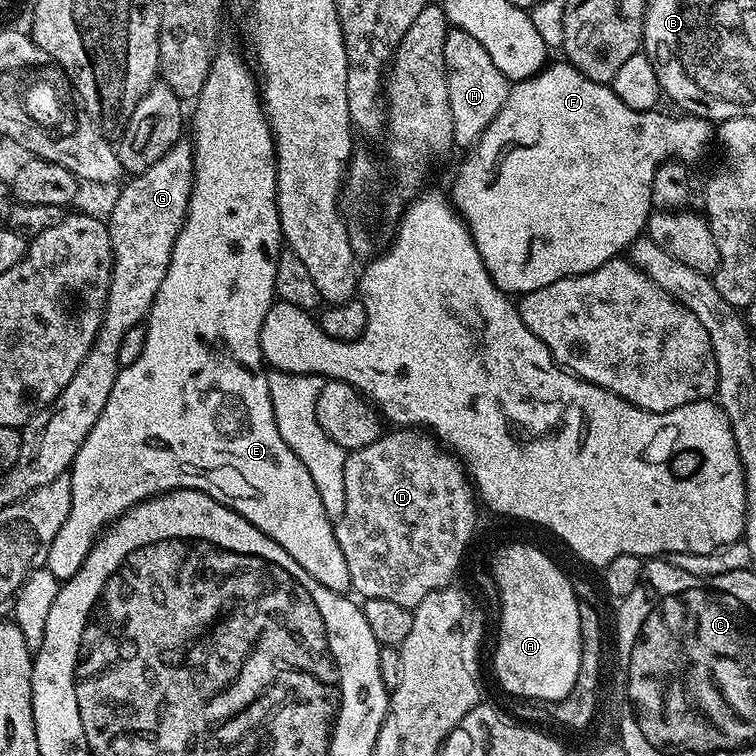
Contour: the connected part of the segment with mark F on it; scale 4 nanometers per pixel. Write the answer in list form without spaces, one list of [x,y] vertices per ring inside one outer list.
[[[555,62],[549,63],[538,74],[534,74],[529,80],[517,80],[509,87],[508,97],[506,102],[502,106],[502,110],[498,110],[498,114],[494,118],[494,122],[490,122],[490,126],[486,126],[486,130],[478,138],[478,142],[472,145],[468,156],[460,164],[460,169],[456,172],[456,181],[452,184],[452,192],[450,191],[450,199],[456,209],[459,212],[461,218],[465,224],[468,225],[470,234],[474,238],[474,246],[478,246],[478,254],[482,254],[482,262],[486,266],[486,270],[490,274],[490,278],[499,288],[509,294],[523,294],[526,292],[533,292],[534,290],[542,290],[542,286],[550,286],[550,282],[558,282],[562,278],[570,278],[571,276],[581,276],[586,274],[590,270],[594,270],[598,266],[602,266],[606,262],[617,259],[635,240],[641,239],[642,233],[647,229],[648,217],[653,211],[652,207],[652,183],[654,182],[654,174],[658,170],[658,166],[664,163],[665,160],[677,159],[681,162],[693,162],[708,148],[708,143],[711,145],[714,140],[714,128],[709,121],[691,114],[680,114],[680,117],[667,116],[666,113],[660,112],[661,110],[653,110],[650,112],[643,112],[642,110],[630,110],[630,106],[626,106],[626,102],[622,102],[622,98],[618,98],[618,94],[614,94],[614,90],[611,86],[606,84],[599,84],[594,82],[590,78],[586,78],[586,74],[582,74],[576,69],[573,64],[567,62]]]

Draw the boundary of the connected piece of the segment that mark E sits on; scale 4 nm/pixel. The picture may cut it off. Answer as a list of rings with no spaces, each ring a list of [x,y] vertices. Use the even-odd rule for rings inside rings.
[[[217,54],[212,60],[206,82],[202,86],[199,96],[194,101],[196,113],[190,116],[190,132],[192,128],[192,193],[188,203],[188,213],[184,219],[184,225],[180,228],[170,266],[166,270],[166,278],[162,278],[162,286],[158,286],[158,294],[154,298],[152,308],[146,317],[146,342],[142,346],[142,354],[130,366],[120,369],[118,378],[114,382],[114,390],[110,390],[110,398],[106,398],[106,406],[102,406],[102,414],[98,414],[98,422],[94,422],[94,430],[82,442],[78,454],[74,458],[70,469],[72,477],[72,501],[70,502],[70,514],[66,522],[62,522],[62,530],[58,530],[54,542],[50,545],[47,567],[54,574],[54,578],[61,582],[69,580],[82,566],[82,562],[90,554],[101,532],[109,527],[123,512],[128,512],[135,504],[148,500],[151,496],[158,496],[161,492],[173,492],[179,488],[189,488],[210,494],[218,502],[222,502],[230,510],[242,514],[262,534],[266,534],[306,574],[310,574],[326,590],[347,593],[352,587],[350,582],[350,569],[346,566],[346,558],[342,558],[342,546],[338,546],[338,538],[334,531],[334,521],[328,517],[326,510],[322,510],[322,498],[318,498],[318,490],[314,487],[314,481],[306,471],[306,466],[298,462],[298,454],[282,442],[282,434],[278,434],[278,426],[274,422],[274,406],[270,406],[270,386],[268,385],[268,372],[260,345],[262,334],[262,322],[266,322],[266,314],[272,309],[276,296],[276,259],[282,251],[282,237],[280,234],[280,215],[276,205],[276,143],[272,140],[272,128],[268,124],[268,118],[264,115],[264,105],[260,98],[257,77],[253,69],[244,65],[240,56],[224,56]]]

